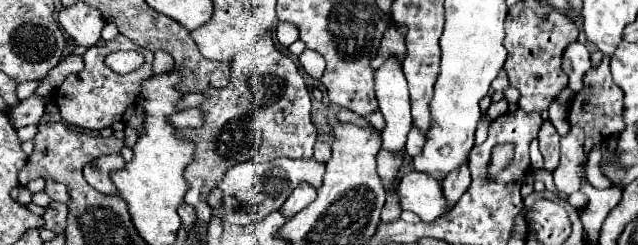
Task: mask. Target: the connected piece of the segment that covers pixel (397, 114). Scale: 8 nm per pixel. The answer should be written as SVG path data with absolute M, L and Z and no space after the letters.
M395 55L375 71L375 97L379 111L385 119L385 129L381 131L383 149L397 155L403 151L407 135L413 127L409 113L409 91L407 81L401 71L401 63Z

